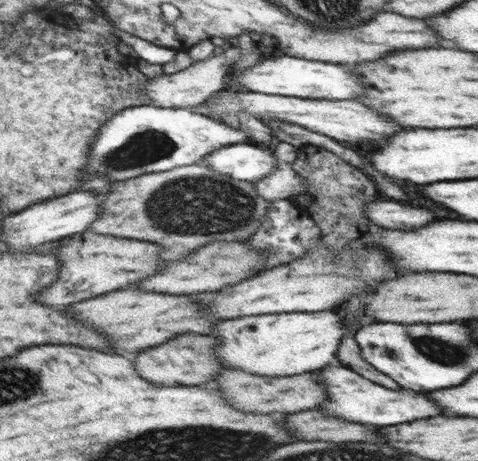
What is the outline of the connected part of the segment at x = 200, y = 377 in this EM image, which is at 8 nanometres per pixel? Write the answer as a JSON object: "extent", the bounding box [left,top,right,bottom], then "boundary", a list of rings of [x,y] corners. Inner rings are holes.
{"extent":[134,333,224,386],"boundary":[[[182,333],[168,339],[166,342],[138,352],[138,356],[134,360],[134,366],[136,366],[136,372],[152,384],[160,384],[160,386],[180,386],[180,384],[182,386],[198,386],[198,384],[204,384],[204,382],[212,380],[214,376],[218,376],[220,370],[224,368],[215,355],[215,348],[218,345],[219,340],[214,338],[212,334]]]}

